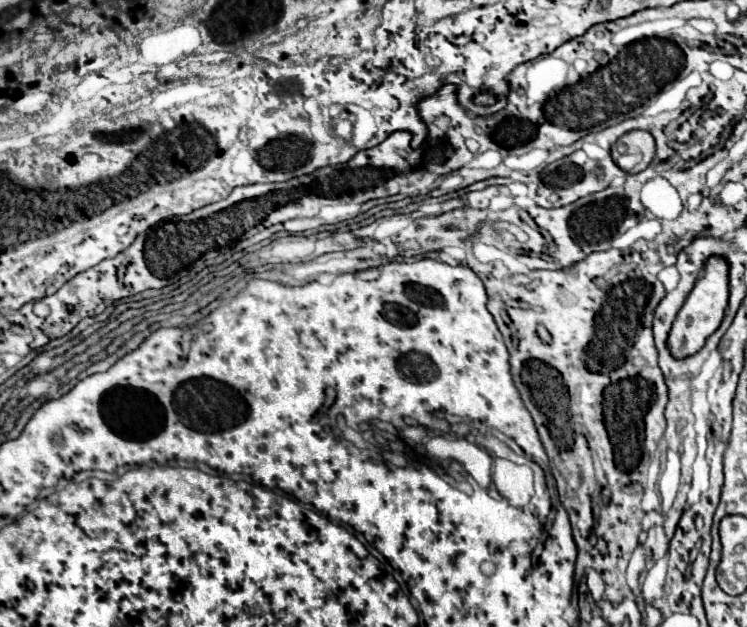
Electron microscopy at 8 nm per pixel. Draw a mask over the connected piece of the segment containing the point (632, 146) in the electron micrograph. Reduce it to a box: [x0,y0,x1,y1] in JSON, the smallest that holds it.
[612,131,654,173]

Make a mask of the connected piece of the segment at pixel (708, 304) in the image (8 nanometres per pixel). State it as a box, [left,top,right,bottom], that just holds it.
[668,255,730,357]

